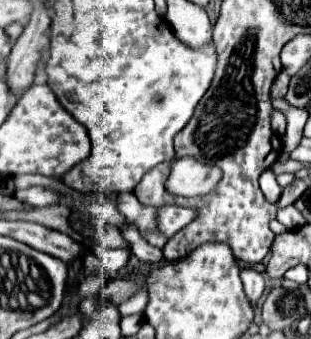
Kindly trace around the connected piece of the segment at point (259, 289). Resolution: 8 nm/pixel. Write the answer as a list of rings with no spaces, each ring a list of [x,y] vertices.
[[[245,267],[241,271],[241,279],[243,279],[243,289],[245,289],[245,295],[247,299],[255,305],[257,299],[263,295],[263,275]]]

